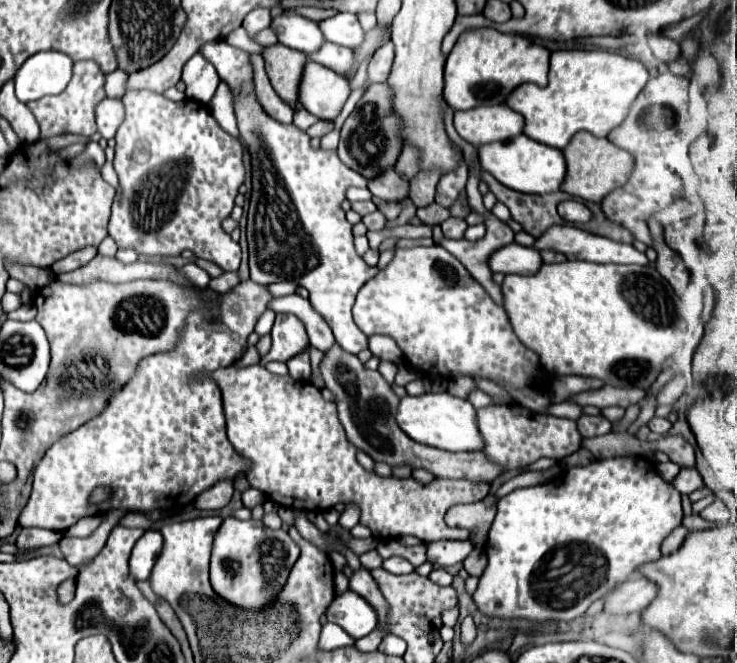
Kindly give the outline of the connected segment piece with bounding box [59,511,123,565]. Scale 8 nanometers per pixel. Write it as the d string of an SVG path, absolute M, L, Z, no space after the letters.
M109 511L103 519L103 523L89 535L89 537L83 537L83 539L77 539L77 537L63 537L59 541L59 547L65 555L65 559L71 563L71 565L79 565L83 561L91 561L105 545L107 541L107 535L109 531L117 525L119 517L123 515L123 511Z

